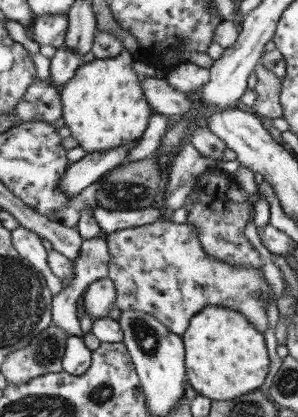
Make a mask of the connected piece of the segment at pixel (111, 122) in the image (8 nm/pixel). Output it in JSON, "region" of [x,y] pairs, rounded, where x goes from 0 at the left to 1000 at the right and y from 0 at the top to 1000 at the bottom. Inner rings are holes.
{"region":[[[430,118],[379,139],[292,139],[255,180],[205,209],[218,302],[295,369],[376,362],[473,336],[510,288],[510,259],[480,221],[466,177],[446,168],[453,137]]]}

